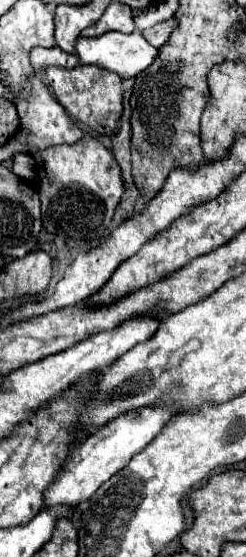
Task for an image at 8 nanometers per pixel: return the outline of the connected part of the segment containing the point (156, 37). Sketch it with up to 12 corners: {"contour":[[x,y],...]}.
{"contour":[[168,19],[146,29],[150,45],[162,47],[178,23]]}

